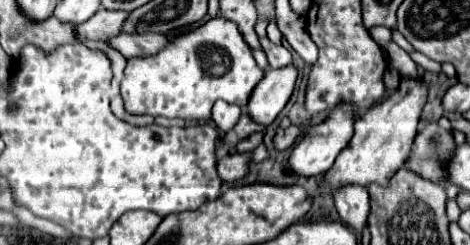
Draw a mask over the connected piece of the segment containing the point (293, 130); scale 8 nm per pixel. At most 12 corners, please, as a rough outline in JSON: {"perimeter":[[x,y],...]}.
{"perimeter":[[290,125],[274,135],[274,149],[290,149],[300,129]]}

